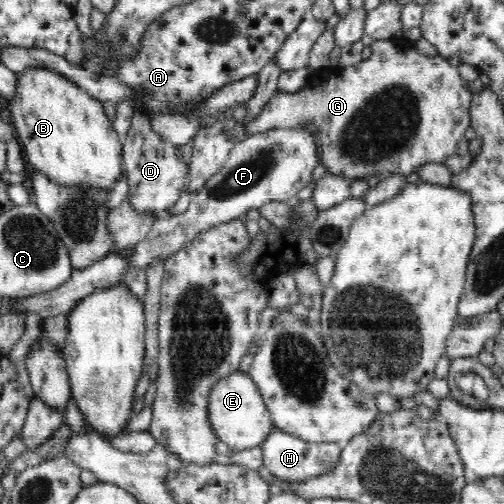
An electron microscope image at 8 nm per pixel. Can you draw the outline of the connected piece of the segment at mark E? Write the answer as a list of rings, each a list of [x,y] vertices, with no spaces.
[[[239,370],[224,376],[212,386],[208,394],[208,419],[216,437],[232,451],[262,447],[272,430],[277,428],[256,383],[248,373]]]

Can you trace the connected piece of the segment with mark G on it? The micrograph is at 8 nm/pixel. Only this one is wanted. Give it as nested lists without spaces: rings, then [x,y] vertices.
[[[386,40],[374,41],[371,45],[371,55],[366,60],[362,60],[354,65],[349,65],[341,69],[336,69],[334,74],[327,80],[319,82],[316,86],[304,86],[296,93],[278,92],[269,99],[269,102],[263,107],[262,112],[252,118],[248,124],[244,125],[248,135],[264,132],[273,128],[292,128],[296,130],[305,130],[306,124],[312,122],[316,126],[316,132],[312,135],[316,143],[319,162],[326,167],[329,174],[334,176],[343,176],[348,180],[366,179],[368,176],[381,176],[391,173],[397,175],[409,175],[416,168],[428,162],[444,163],[446,159],[457,152],[458,142],[464,138],[466,128],[471,126],[470,109],[472,108],[472,98],[474,94],[468,88],[468,80],[464,80],[458,72],[457,66],[448,63],[448,59],[440,56],[426,56],[420,54],[417,50],[408,50],[400,52],[400,46],[396,42],[386,42]]]

